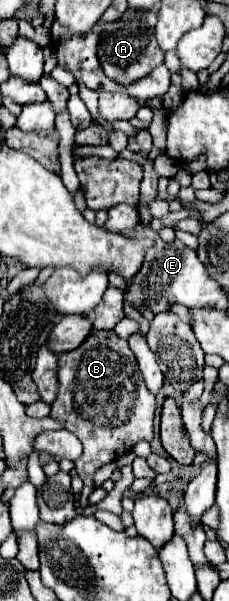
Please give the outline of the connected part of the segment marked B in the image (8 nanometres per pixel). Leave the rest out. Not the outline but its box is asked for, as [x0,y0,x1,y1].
[50,331,156,507]

